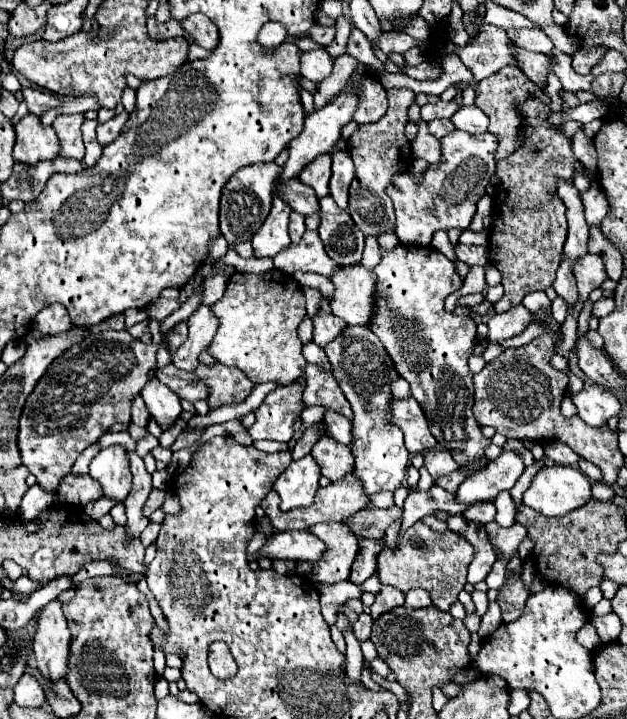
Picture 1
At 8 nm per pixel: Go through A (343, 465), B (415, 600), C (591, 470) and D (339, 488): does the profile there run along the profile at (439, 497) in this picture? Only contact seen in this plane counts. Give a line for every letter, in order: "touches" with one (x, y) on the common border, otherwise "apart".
A: apart
B: apart
C: apart
D: apart

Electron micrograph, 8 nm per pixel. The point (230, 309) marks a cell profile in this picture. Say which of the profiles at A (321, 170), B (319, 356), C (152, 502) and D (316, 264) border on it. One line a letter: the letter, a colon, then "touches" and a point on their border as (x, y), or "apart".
A: apart
B: touches (303, 355)
C: apart
D: touches (283, 271)

